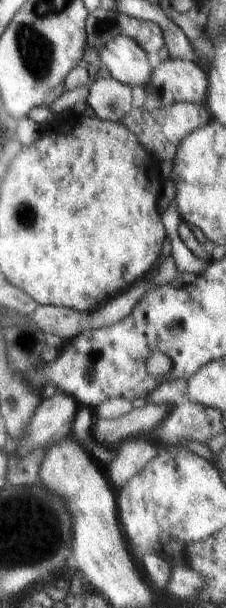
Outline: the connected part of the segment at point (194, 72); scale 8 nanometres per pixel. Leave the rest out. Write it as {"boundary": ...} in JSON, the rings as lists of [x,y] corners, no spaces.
{"boundary":[[[166,56],[165,62],[154,65],[148,84],[144,84],[144,102],[141,110],[156,110],[162,107],[169,107],[176,103],[199,103],[203,104],[209,94],[209,79],[206,78],[204,71],[194,62],[188,60],[174,60]]]}

